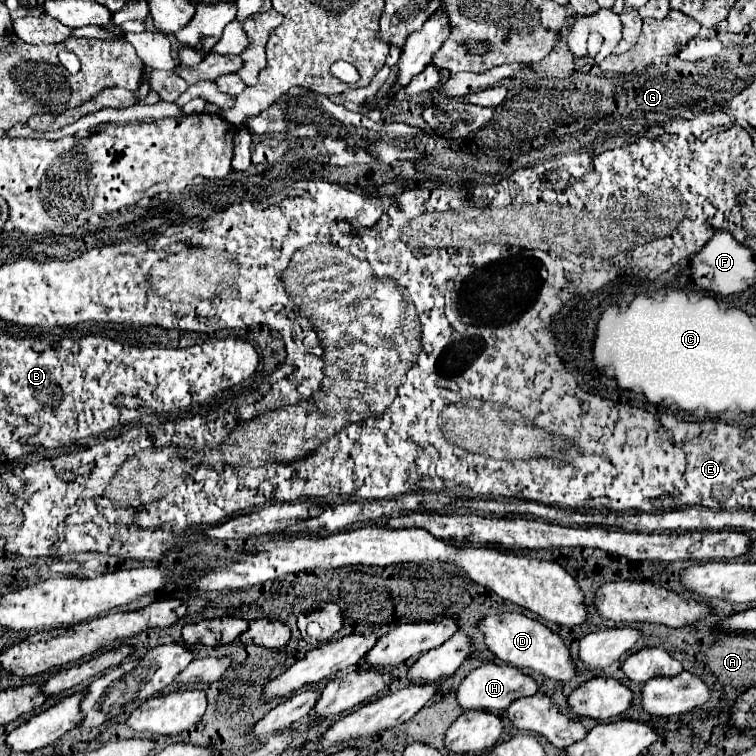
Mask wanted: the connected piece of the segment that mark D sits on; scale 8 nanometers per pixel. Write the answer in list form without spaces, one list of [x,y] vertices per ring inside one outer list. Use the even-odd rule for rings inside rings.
[[[493,614],[479,622],[479,630],[485,634],[487,648],[507,664],[543,674],[559,682],[569,682],[577,674],[577,668],[571,660],[571,652],[561,640],[561,636],[533,618],[527,618],[523,614]]]

